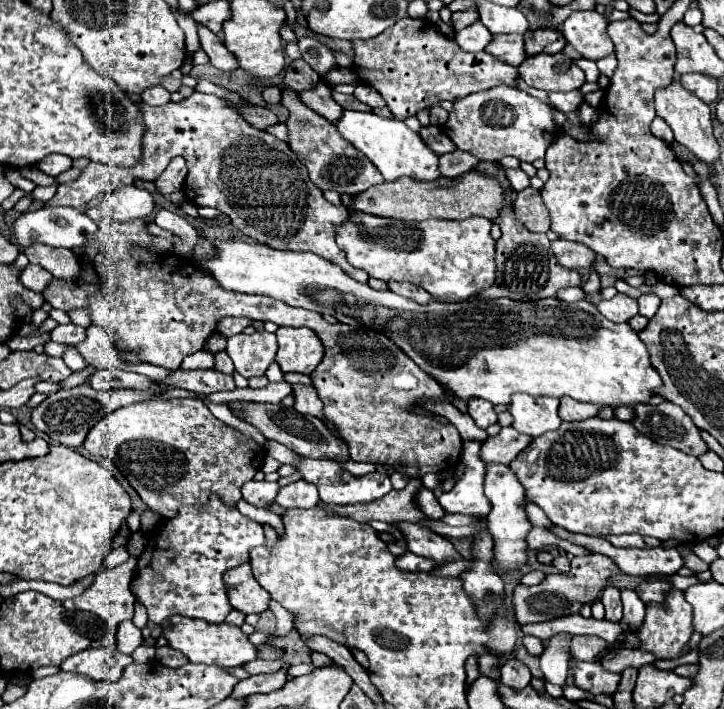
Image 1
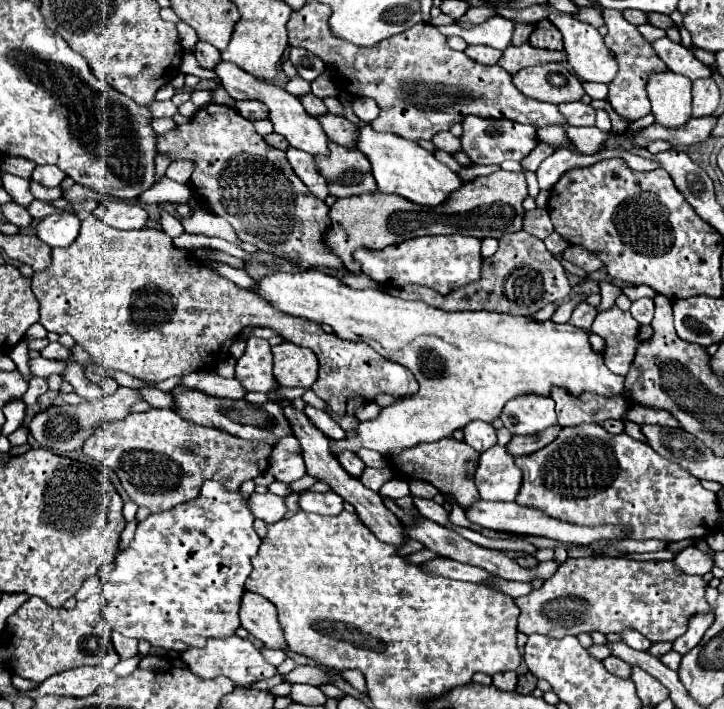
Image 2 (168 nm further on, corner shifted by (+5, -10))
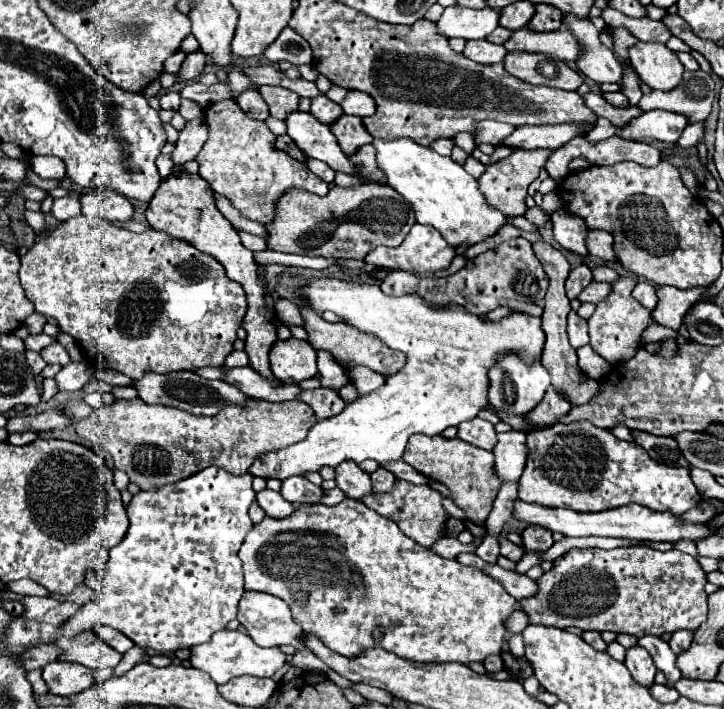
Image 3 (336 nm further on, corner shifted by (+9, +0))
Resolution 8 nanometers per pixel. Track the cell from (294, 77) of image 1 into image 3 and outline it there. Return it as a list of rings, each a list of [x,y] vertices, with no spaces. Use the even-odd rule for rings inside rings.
[[[322,94],[322,96],[312,98],[310,112],[312,112],[322,124],[332,124],[332,122],[342,114],[342,108],[340,108],[338,104],[334,104],[332,100],[328,100],[328,98]]]

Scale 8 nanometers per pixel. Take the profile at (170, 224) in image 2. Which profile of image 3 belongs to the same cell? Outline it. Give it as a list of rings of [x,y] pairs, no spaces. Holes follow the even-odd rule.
[[[160,154],[160,156],[156,158],[156,166],[158,166],[160,178],[162,178],[162,180],[166,180],[166,178],[170,176],[172,168],[174,168],[174,164],[172,164],[172,160],[170,160],[170,154]]]

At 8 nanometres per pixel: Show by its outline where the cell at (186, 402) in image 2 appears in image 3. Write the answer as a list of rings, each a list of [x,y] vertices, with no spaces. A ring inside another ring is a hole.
[[[148,372],[140,380],[134,380],[134,388],[138,390],[140,398],[148,404],[166,404],[196,416],[216,416],[228,404],[246,408],[250,402],[250,396],[246,396],[238,388],[232,388],[222,380],[206,380],[194,372],[172,372],[172,374]]]

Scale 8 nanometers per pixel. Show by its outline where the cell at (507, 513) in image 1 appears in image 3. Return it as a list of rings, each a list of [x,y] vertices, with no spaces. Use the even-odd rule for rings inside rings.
[[[510,430],[498,434],[498,442],[492,450],[494,454],[494,472],[502,484],[518,482],[526,464],[526,434]]]

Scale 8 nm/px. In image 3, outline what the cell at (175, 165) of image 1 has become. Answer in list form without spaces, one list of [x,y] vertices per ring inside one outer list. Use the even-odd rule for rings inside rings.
[[[196,118],[196,120],[186,122],[184,130],[180,130],[176,148],[172,152],[172,162],[176,166],[180,166],[180,164],[184,164],[188,160],[194,160],[196,154],[202,150],[206,138],[208,138],[208,132],[206,132],[204,118]]]

